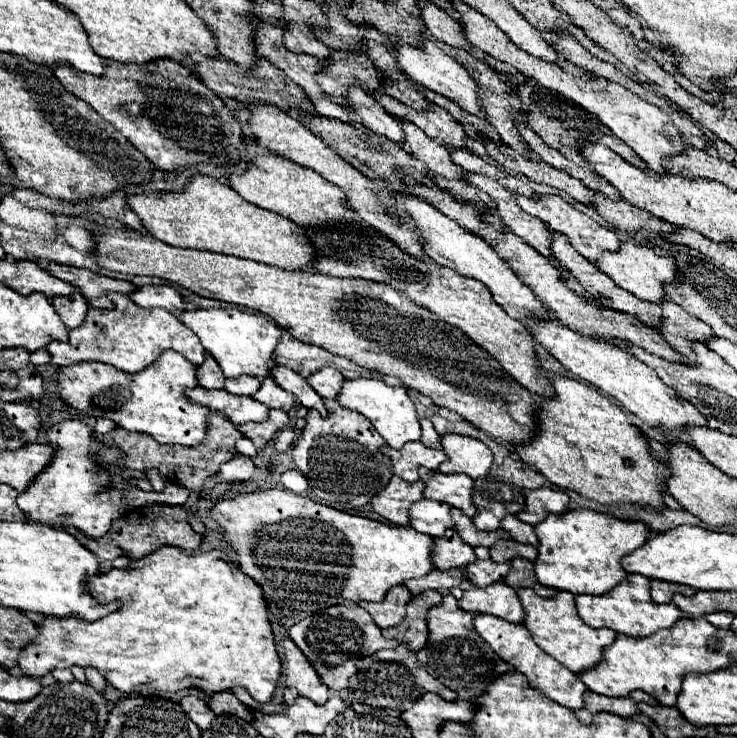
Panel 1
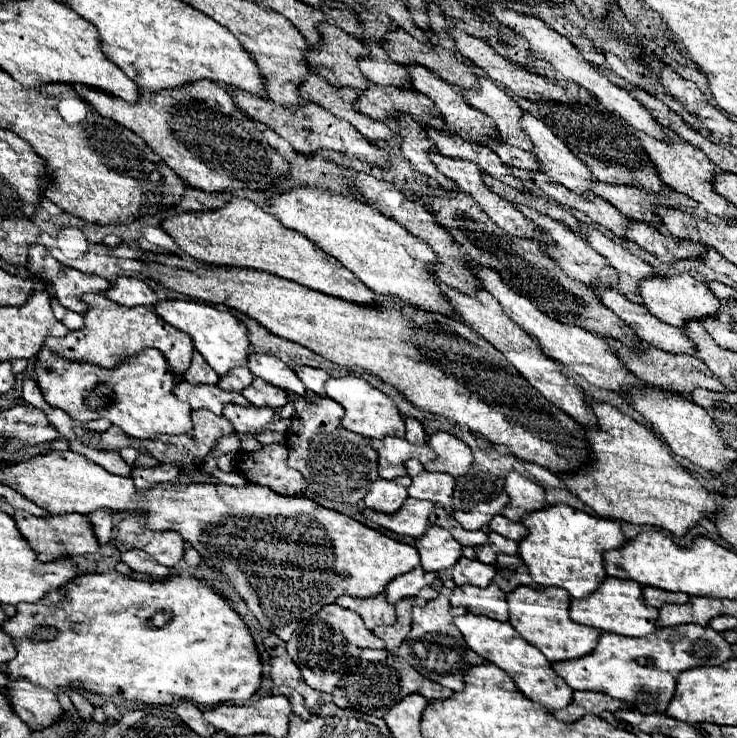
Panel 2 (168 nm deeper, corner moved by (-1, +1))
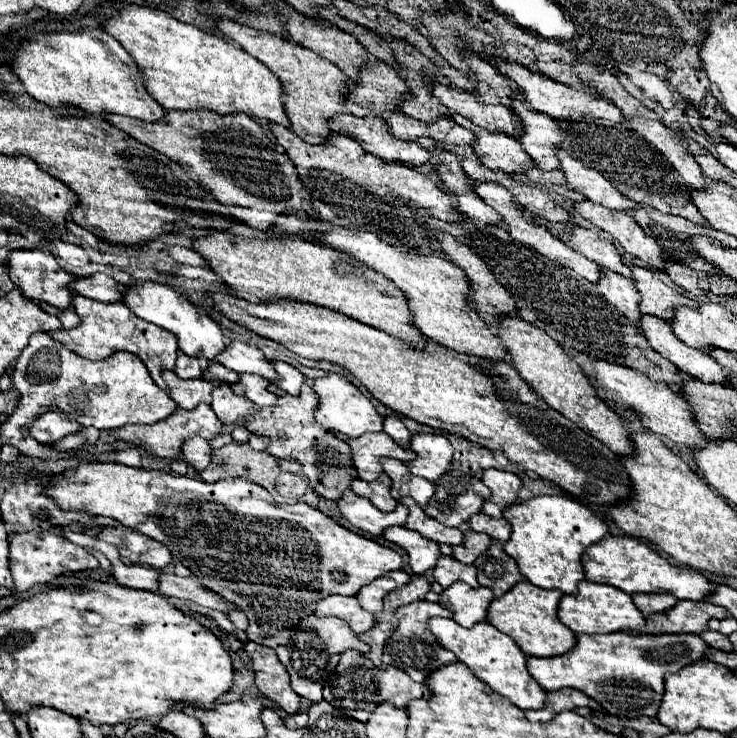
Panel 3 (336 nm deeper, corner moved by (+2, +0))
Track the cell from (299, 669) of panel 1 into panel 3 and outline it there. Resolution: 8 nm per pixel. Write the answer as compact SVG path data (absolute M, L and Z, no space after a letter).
M250 641L244 649L254 663L256 685L260 693L276 701L286 713L298 713L302 709L302 697L292 691L290 675L276 657L274 649L258 645L254 641Z

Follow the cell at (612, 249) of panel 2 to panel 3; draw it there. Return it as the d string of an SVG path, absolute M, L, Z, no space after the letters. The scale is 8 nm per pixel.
M634 263L628 265L632 271L632 281L640 293L640 311L656 315L660 319L670 321L672 319L672 309L678 305L688 305L696 307L696 301L684 297L678 293L674 287L666 285L662 279L656 277L654 271L638 267Z

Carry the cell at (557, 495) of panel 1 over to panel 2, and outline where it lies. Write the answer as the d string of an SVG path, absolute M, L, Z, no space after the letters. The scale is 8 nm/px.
M511 470L505 476L505 492L511 500L511 506L507 506L501 514L509 520L519 520L523 514L541 510L545 506L545 490L537 482L521 476L519 472Z

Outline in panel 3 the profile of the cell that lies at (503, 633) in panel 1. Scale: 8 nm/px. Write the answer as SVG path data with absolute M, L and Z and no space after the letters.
M432 617L432 621L428 621L428 627L432 629L432 633L436 633L436 639L440 641L440 645L456 653L456 657L462 663L466 663L470 669L474 669L476 677L486 681L486 685L490 685L492 691L508 697L520 709L542 709L544 707L546 691L528 673L528 665L526 665L528 655L506 633L498 631L490 623L476 623L474 627L466 629L446 617Z

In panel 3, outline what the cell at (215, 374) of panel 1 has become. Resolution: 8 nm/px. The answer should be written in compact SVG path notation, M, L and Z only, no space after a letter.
M179 350L174 373L178 377L182 377L182 379L198 379L198 377L202 377L202 373L204 373L208 363L209 361L204 355L188 357L186 353Z

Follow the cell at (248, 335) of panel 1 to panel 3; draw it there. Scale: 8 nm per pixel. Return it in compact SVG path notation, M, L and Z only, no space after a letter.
M134 281L126 289L124 303L140 319L150 321L158 327L164 327L164 329L172 331L178 337L178 347L190 357L204 355L210 363L214 363L216 355L220 355L226 349L226 337L222 333L222 327L216 321L212 321L206 313L198 311L196 305L192 305L184 295L180 295L178 291L174 291L168 285L154 283L154 281Z

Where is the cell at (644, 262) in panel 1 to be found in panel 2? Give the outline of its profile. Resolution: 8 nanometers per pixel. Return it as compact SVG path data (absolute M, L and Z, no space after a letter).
M681 274L671 278L653 276L643 280L639 290L645 302L645 308L653 312L653 316L657 316L661 322L677 326L677 328L683 328L691 320L705 320L719 314L719 300L715 298L715 294L705 284L701 284L699 280L691 276L681 276Z

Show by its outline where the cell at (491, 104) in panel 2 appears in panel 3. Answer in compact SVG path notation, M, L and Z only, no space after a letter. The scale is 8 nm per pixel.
M512 99L510 111L522 121L522 135L518 135L516 141L532 157L536 167L542 171L560 169L554 147L560 145L564 139L556 121L546 113L526 109L520 99Z

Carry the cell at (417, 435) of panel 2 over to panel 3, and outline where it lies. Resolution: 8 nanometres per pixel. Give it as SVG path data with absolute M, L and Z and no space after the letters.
M396 415L386 417L386 421L384 421L384 431L386 431L398 445L406 445L406 447L408 447L412 435L410 435L410 431L406 429L406 425L400 421L400 417L396 417Z

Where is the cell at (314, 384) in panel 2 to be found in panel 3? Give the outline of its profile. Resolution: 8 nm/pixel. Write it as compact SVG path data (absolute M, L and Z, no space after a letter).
M274 361L274 367L282 377L280 381L276 381L276 385L284 387L290 395L298 395L302 389L302 383L308 381L306 375L302 375L296 367L292 367L290 363L284 363L284 361Z

